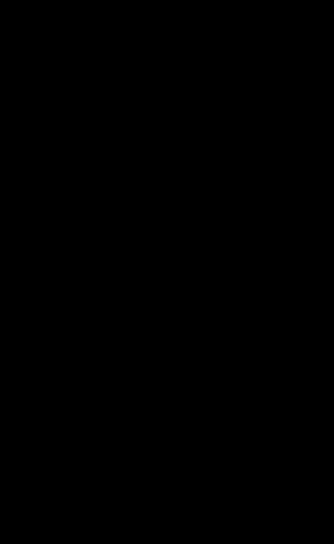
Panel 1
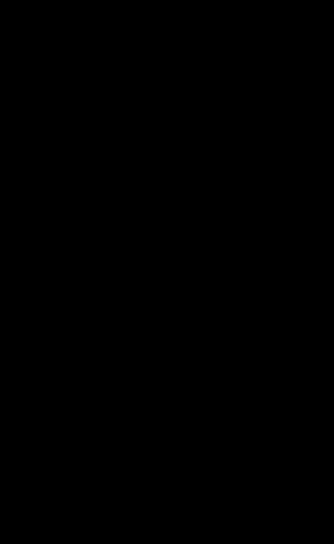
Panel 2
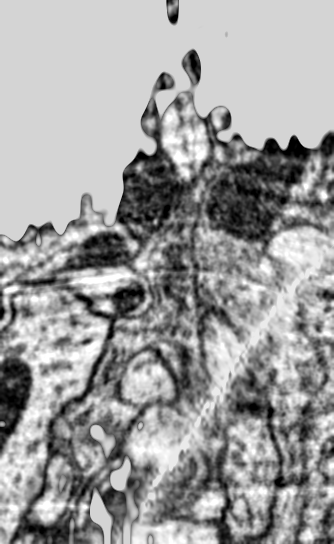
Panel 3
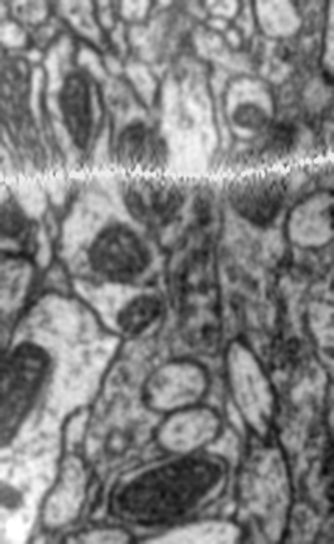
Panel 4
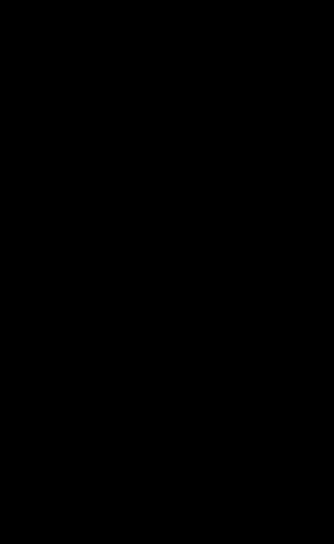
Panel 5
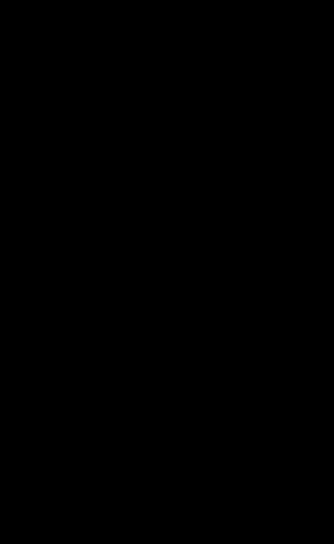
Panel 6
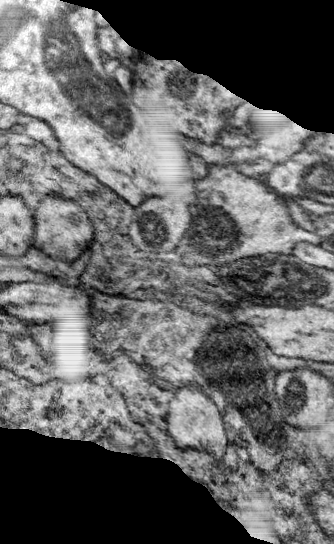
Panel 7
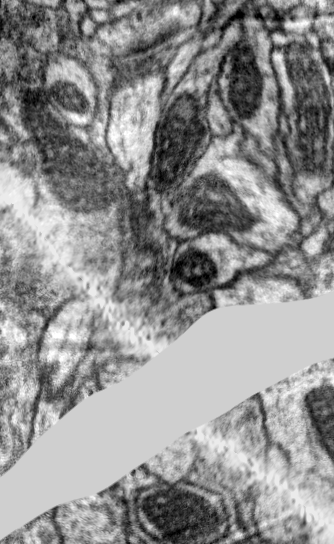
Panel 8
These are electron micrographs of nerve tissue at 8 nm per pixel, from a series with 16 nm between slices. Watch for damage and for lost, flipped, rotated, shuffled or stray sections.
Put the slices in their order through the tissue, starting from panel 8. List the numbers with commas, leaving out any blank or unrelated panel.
8, 4, 7, 3

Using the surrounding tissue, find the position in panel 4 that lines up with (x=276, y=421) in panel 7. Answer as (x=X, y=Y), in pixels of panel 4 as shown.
(x=272, y=134)

